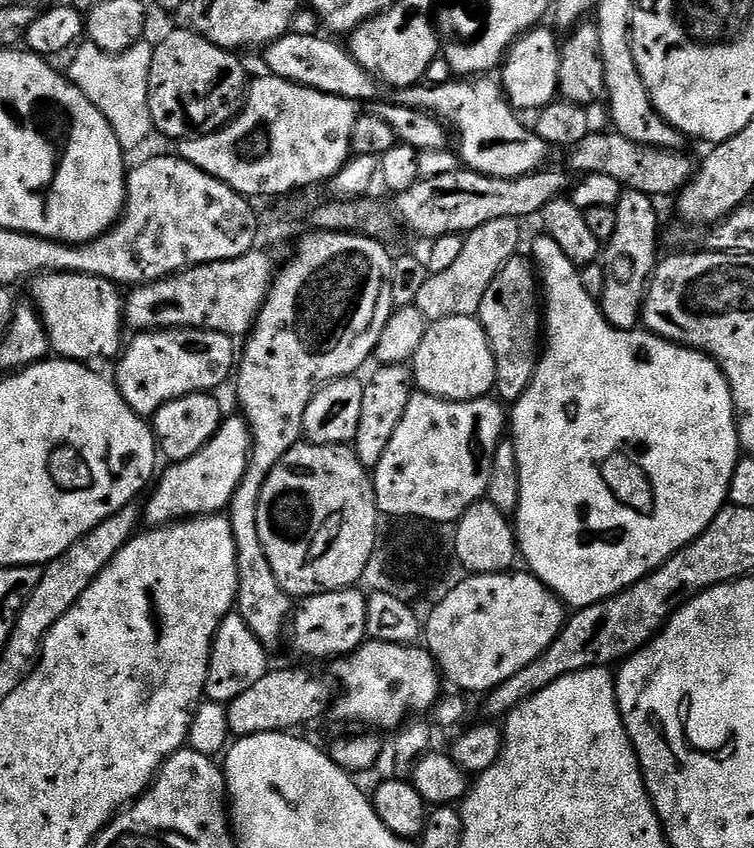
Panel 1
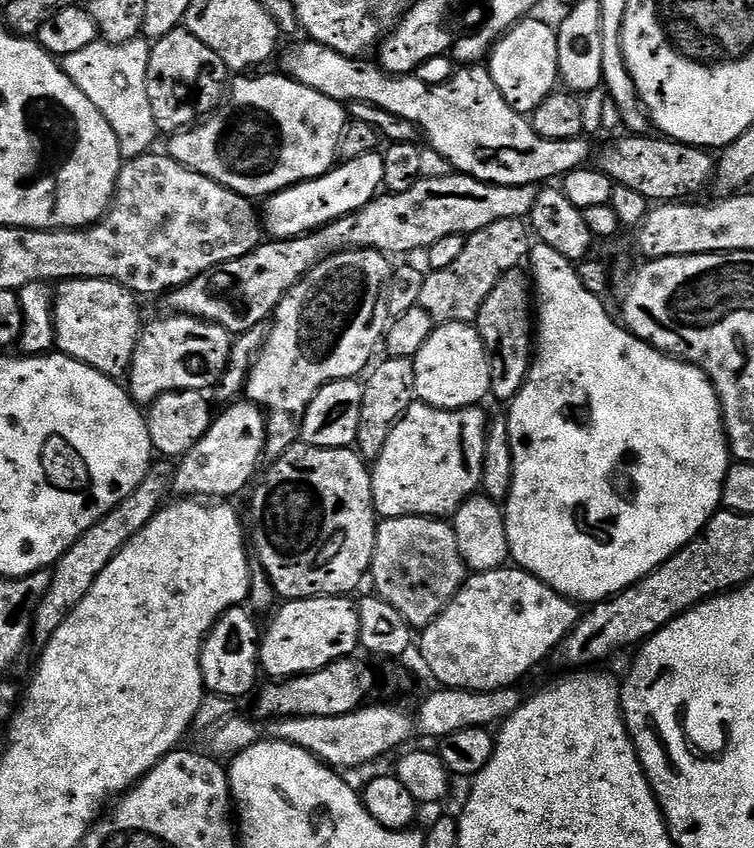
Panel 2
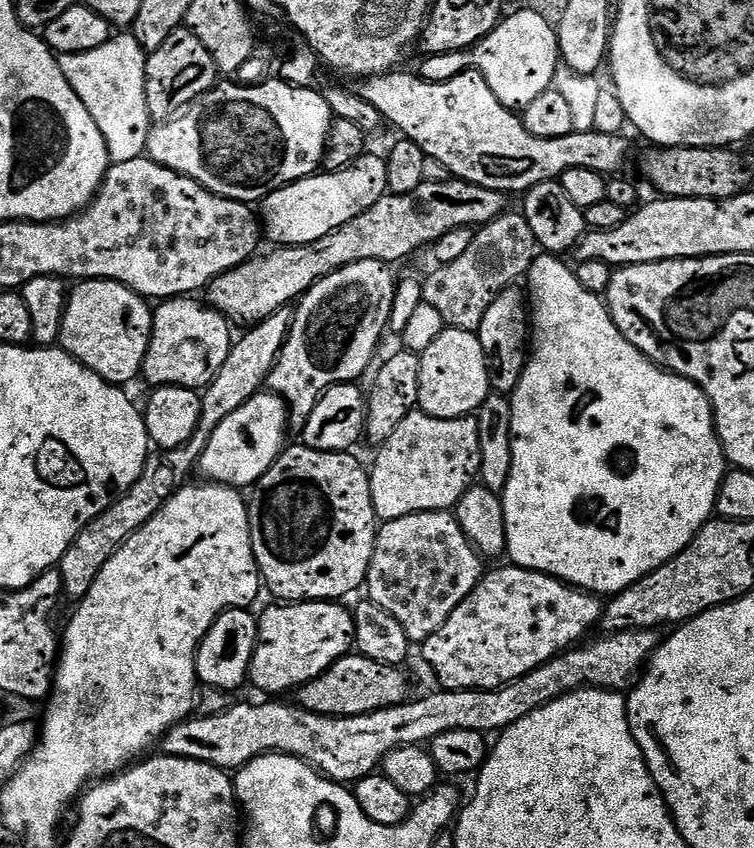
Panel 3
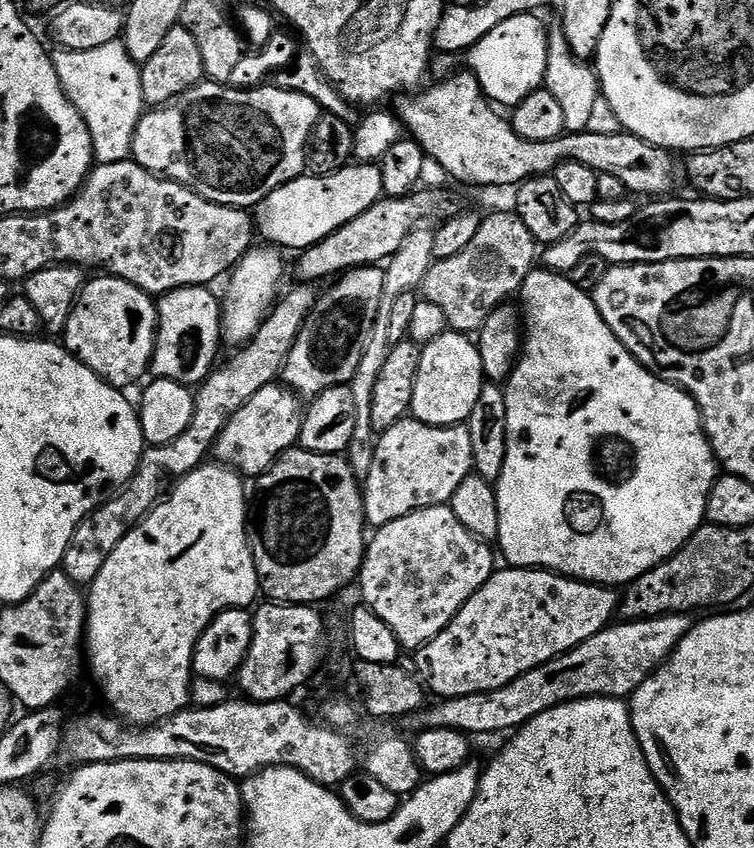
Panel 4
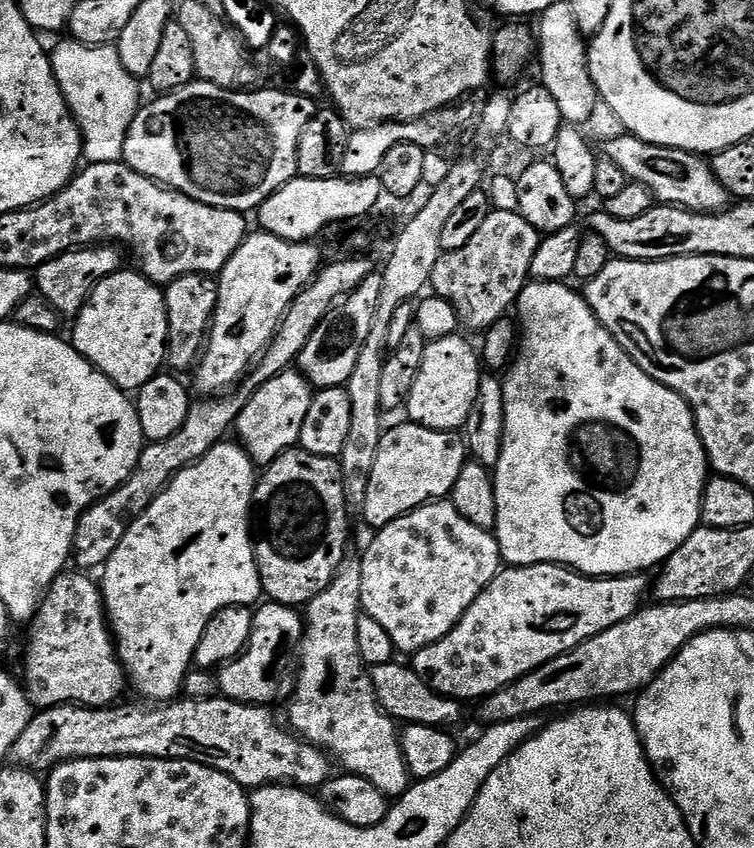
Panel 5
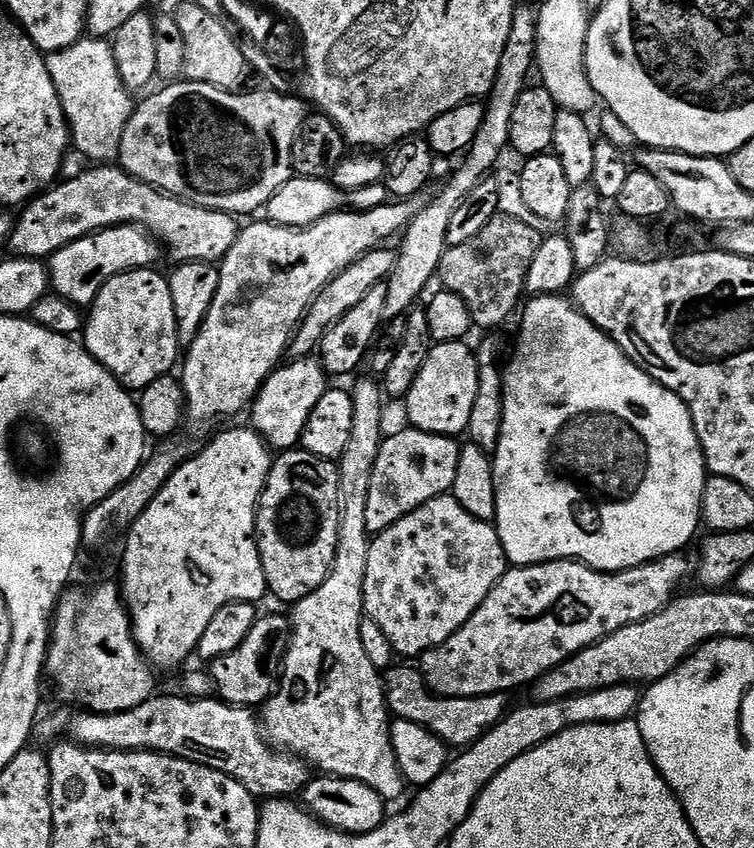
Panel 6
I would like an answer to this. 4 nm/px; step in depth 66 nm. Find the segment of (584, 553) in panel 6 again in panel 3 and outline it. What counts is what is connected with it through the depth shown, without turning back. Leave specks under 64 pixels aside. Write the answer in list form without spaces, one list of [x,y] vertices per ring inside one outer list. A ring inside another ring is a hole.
[[[556,254],[537,255],[528,268],[526,296],[530,301],[530,351],[524,373],[518,386],[510,393],[512,401],[512,469],[506,482],[502,499],[506,518],[506,556],[515,567],[528,568],[532,572],[545,572],[556,580],[593,594],[623,592],[646,574],[668,564],[696,537],[703,524],[713,519],[716,510],[716,495],[724,481],[726,461],[724,451],[716,437],[716,421],[712,404],[706,394],[694,382],[676,376],[658,367],[645,358],[614,326],[605,301],[595,296],[582,282],[575,271],[563,264]]]

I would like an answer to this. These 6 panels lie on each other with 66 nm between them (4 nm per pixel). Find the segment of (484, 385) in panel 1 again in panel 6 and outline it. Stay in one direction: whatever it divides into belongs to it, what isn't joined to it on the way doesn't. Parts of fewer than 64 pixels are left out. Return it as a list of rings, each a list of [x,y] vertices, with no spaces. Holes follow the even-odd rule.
[[[464,340],[445,344],[433,343],[428,350],[426,366],[422,366],[414,386],[410,386],[406,397],[408,404],[407,423],[423,432],[453,438],[467,433],[470,410],[474,410],[474,398],[478,398],[478,362],[476,352],[467,348]]]

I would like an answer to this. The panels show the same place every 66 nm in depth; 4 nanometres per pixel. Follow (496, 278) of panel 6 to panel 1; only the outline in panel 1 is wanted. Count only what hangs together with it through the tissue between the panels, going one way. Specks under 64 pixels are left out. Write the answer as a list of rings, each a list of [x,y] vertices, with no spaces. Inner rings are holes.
[[[494,218],[494,222],[486,222],[473,232],[467,233],[462,255],[447,270],[431,273],[428,281],[422,285],[414,306],[423,314],[425,321],[435,322],[455,316],[476,316],[482,306],[482,298],[486,298],[486,290],[490,290],[490,282],[494,282],[498,270],[502,270],[502,266],[506,266],[506,262],[510,262],[510,258],[521,251],[520,227],[522,224],[519,220]]]

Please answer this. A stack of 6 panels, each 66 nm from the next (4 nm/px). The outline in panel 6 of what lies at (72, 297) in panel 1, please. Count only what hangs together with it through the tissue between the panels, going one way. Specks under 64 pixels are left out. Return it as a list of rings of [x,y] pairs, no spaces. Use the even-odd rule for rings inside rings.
[[[136,268],[110,278],[98,290],[98,298],[87,309],[82,324],[84,347],[129,390],[143,390],[158,377],[169,375],[182,352],[168,276],[156,271]]]

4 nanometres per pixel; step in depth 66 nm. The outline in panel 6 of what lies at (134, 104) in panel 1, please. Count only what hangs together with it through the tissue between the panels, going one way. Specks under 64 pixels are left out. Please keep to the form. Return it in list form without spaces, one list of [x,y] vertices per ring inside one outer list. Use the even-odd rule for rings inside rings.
[[[81,38],[74,46],[61,52],[47,53],[50,78],[58,90],[62,102],[64,117],[68,119],[70,140],[88,162],[112,162],[119,157],[122,146],[122,134],[130,122],[134,111],[134,96],[122,82],[118,74],[118,62],[114,62],[114,50],[111,43],[104,38]]]

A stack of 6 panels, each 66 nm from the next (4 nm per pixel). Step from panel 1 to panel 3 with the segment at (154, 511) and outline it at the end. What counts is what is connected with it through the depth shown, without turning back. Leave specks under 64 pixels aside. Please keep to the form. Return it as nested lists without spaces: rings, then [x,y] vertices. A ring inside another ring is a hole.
[[[261,390],[251,396],[234,414],[228,415],[224,421],[218,422],[214,434],[206,442],[198,461],[198,472],[205,481],[213,484],[224,484],[228,488],[248,490],[257,484],[274,466],[274,462],[284,451],[284,424],[289,423],[288,409],[283,400],[274,393]]]

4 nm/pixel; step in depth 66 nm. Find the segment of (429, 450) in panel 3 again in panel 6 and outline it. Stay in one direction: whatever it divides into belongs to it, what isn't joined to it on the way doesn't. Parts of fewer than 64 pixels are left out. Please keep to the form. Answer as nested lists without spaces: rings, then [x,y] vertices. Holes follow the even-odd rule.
[[[404,426],[393,436],[392,433],[385,435],[370,478],[370,498],[366,498],[366,530],[369,534],[385,532],[414,509],[451,493],[461,449],[456,443],[451,436],[439,436],[411,426]]]

